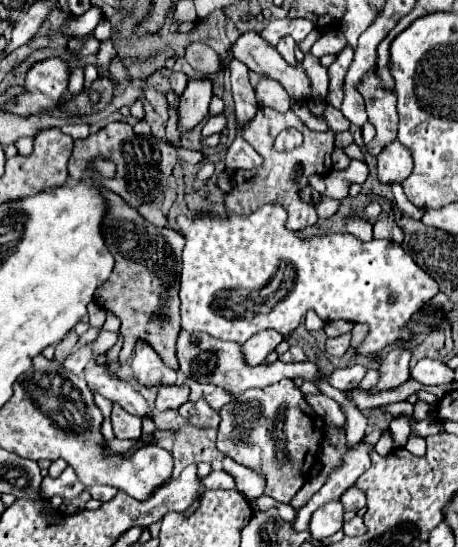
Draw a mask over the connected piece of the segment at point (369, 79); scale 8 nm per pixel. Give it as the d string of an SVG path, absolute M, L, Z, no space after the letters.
M367 72L363 82L359 82L359 94L365 100L365 110L369 116L369 122L375 126L377 134L375 138L365 146L365 150L371 156L377 156L387 144L395 140L397 132L397 96L393 90L383 88L381 80L373 72Z

